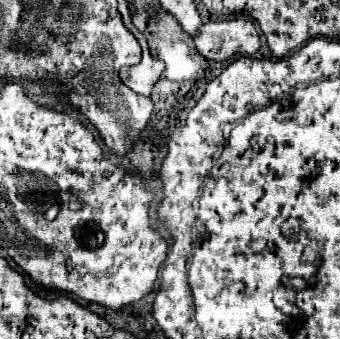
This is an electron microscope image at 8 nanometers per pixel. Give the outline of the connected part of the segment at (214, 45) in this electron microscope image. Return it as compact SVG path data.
M236 18L224 22L208 22L194 38L196 50L216 62L234 60L238 56L252 56L260 48L258 30L250 20Z

